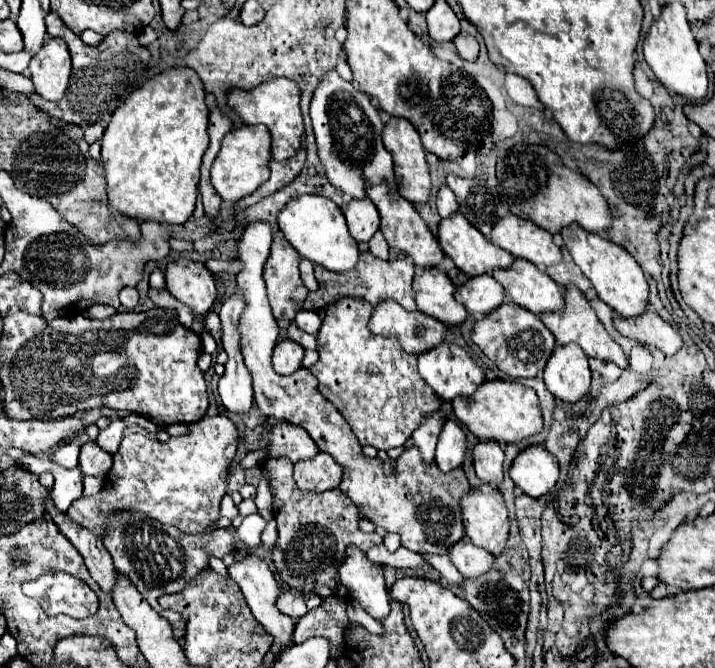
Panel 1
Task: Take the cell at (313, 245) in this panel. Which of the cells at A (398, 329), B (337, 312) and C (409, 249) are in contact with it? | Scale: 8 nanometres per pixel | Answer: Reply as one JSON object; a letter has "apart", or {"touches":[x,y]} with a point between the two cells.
{"A":"apart","B":"apart","C":"apart"}

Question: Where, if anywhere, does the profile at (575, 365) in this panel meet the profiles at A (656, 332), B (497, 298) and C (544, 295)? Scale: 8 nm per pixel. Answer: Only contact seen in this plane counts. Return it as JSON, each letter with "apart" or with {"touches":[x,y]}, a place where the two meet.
{"A":"apart","B":"apart","C":"apart"}

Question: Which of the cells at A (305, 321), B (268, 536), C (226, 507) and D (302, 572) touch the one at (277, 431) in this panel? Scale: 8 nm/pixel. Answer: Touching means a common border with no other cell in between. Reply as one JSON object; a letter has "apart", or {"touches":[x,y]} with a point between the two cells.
{"A":"apart","B":"apart","C":"apart","D":{"touches":[281,456]}}

